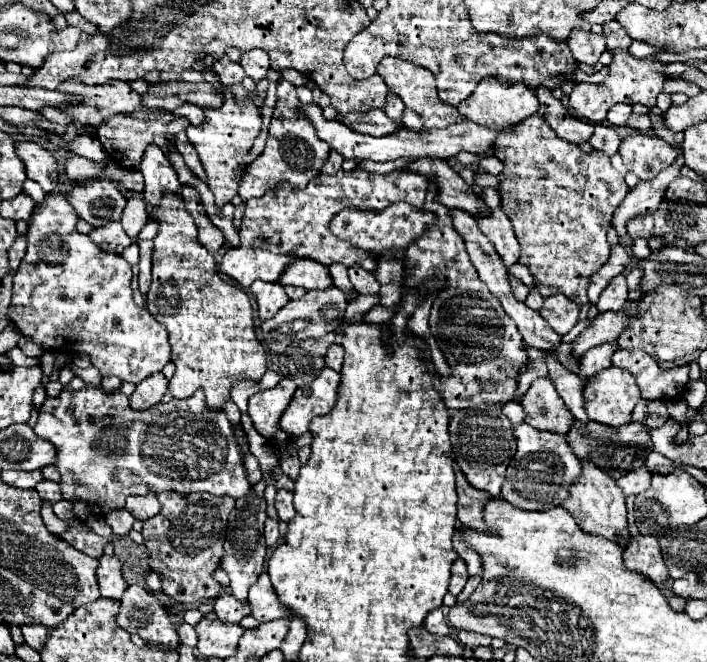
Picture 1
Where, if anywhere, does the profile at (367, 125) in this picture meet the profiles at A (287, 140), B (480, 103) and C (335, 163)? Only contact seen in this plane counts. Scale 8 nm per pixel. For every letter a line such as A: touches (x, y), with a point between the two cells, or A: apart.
A: apart
B: apart
C: apart

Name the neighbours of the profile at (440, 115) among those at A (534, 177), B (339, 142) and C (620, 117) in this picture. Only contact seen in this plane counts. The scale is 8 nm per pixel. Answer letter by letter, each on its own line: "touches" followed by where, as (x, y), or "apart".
A: apart
B: touches (443, 128)
C: apart

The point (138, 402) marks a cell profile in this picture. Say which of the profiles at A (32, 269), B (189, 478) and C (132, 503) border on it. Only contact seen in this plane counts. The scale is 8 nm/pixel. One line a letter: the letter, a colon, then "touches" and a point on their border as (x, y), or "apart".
A: touches (148, 376)
B: touches (143, 409)
C: apart

